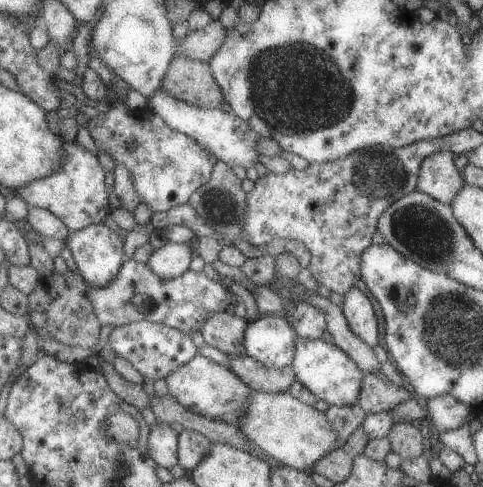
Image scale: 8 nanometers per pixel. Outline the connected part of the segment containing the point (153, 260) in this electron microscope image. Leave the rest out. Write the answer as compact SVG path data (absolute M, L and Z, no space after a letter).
M173 243L166 244L157 249L149 259L148 264L161 278L177 278L185 274L193 260L191 244Z

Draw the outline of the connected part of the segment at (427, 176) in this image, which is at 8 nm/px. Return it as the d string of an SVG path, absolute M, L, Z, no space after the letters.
M451 151L430 154L422 162L418 189L437 200L451 205L466 184Z

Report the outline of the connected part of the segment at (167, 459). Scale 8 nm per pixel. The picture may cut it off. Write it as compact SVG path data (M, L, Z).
M161 421L150 427L150 454L156 459L158 466L170 469L180 464L180 434L177 434L177 430L171 424Z

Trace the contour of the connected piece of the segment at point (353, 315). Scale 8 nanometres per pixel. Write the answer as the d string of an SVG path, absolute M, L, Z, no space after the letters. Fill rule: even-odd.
M353 287L346 294L345 306L342 308L353 332L369 346L379 345L381 332L379 332L379 322L371 298L359 288Z

